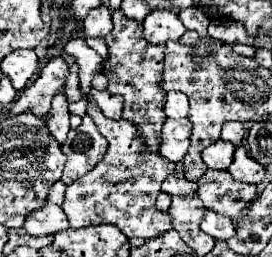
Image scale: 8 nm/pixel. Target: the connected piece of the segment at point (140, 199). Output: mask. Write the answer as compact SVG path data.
M78 33L74 39L70 39L64 45L64 51L72 55L80 66L79 86L83 97L88 101L86 113L94 119L98 131L108 141L108 151L102 157L102 161L90 173L78 177L78 181L66 187L66 199L62 203L62 209L68 215L70 229L110 223L110 225L116 225L128 239L130 237L142 237L142 239L160 237L162 233L172 229L172 217L168 213L158 211L154 203L160 193L162 181L168 177L168 173L174 171L174 163L158 153L146 151L142 133L132 121L126 121L126 119L114 121L102 115L96 101L90 97L89 91L92 88L94 75L103 69L104 59L86 45L84 35Z

